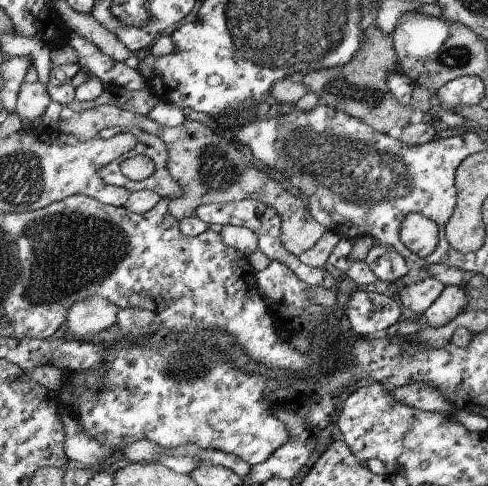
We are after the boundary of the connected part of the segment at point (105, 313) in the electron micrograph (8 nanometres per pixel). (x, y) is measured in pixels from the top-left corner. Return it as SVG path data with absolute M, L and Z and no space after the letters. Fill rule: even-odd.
M100 294L74 303L62 331L76 340L90 340L117 322L119 309Z

